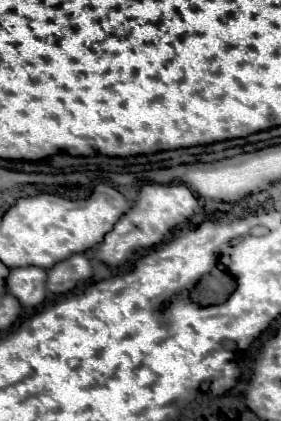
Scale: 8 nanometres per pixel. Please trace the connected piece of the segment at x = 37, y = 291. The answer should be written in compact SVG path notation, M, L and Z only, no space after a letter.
M40 267L10 269L6 285L24 307L36 307L46 297L46 271Z

